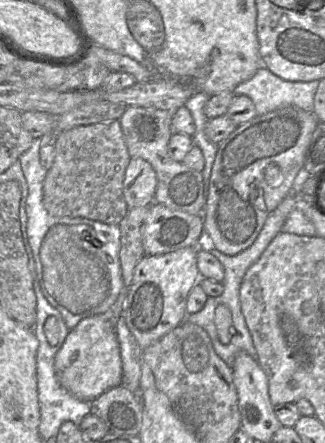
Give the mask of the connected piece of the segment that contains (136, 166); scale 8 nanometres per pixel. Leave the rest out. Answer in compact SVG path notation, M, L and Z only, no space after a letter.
M138 157L131 158L125 172L123 194L130 208L150 206L155 202L157 176L152 165Z

